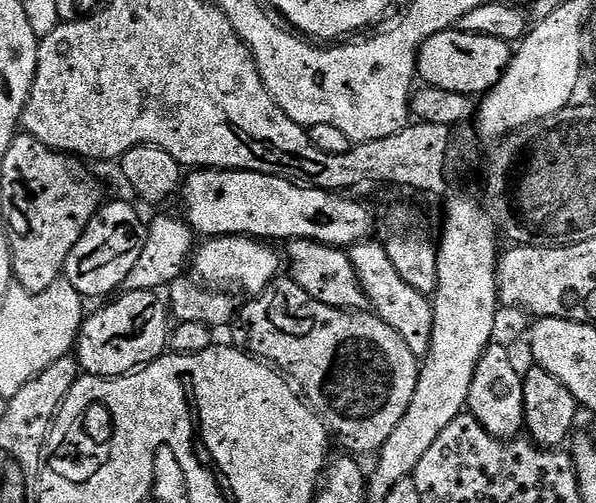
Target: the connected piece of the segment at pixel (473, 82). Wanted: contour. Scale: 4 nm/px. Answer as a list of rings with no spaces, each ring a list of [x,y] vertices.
[[[452,30],[433,34],[419,48],[417,76],[426,87],[453,90],[472,98],[482,97],[503,77],[513,55],[512,45],[485,34]]]

